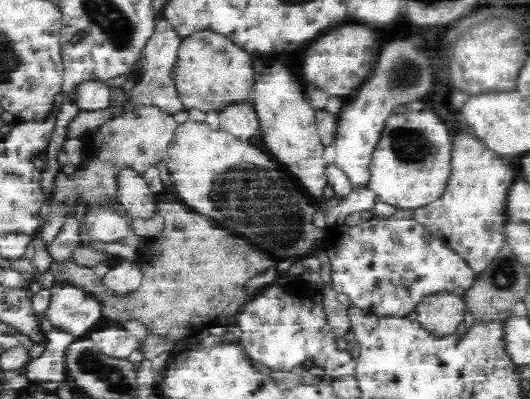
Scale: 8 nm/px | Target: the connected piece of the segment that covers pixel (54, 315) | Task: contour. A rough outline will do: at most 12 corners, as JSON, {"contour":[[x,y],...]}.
{"contour":[[53,285],[43,315],[53,328],[83,338],[104,321],[93,296]]}

